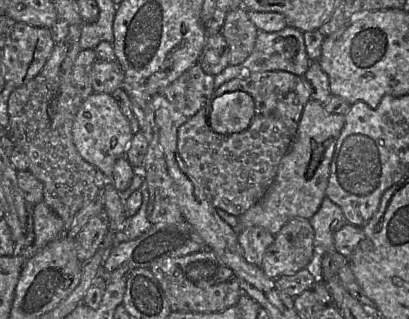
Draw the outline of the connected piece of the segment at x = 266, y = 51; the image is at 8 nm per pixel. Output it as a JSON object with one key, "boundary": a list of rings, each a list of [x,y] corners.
{"boundary":[[[286,26],[276,32],[258,30],[255,46],[251,54],[238,65],[228,65],[222,72],[214,76],[214,88],[235,78],[246,78],[256,72],[287,71],[297,76],[305,76],[311,63],[305,47],[304,33]]]}

